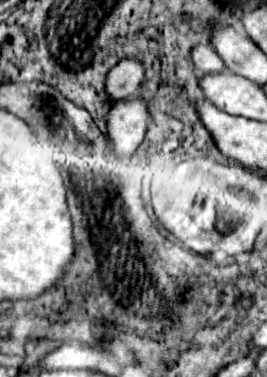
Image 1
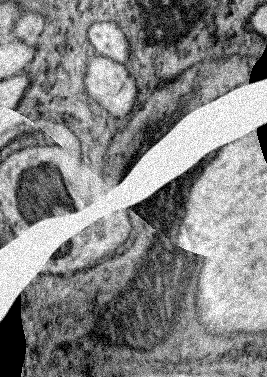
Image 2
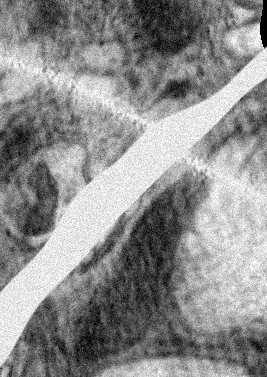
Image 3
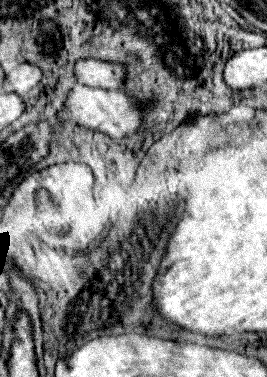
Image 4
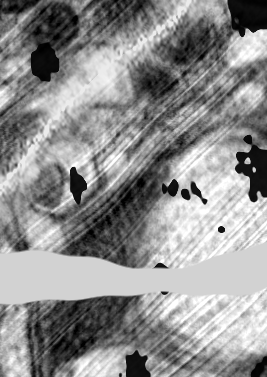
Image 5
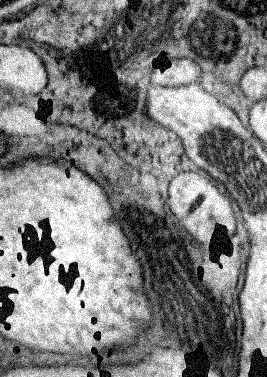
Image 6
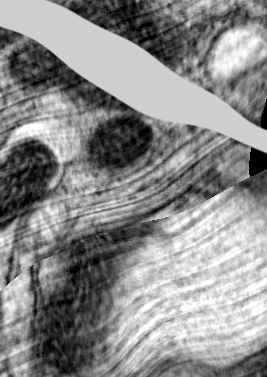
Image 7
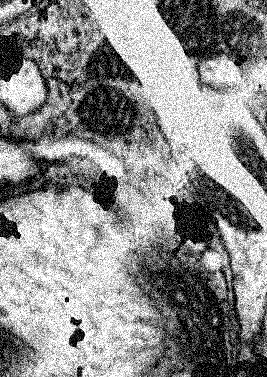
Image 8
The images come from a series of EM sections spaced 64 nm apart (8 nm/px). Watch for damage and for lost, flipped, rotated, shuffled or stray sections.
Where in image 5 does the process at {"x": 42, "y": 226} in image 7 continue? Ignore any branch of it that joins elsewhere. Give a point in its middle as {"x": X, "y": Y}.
{"x": 73, "y": 161}

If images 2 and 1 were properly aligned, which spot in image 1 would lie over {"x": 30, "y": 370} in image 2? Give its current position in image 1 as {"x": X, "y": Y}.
{"x": 258, "y": 335}

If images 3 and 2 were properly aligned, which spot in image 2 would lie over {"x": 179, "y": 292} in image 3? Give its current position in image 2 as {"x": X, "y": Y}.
{"x": 194, "y": 311}

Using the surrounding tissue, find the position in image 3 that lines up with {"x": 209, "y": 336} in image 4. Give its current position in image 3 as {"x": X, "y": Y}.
{"x": 210, "y": 347}

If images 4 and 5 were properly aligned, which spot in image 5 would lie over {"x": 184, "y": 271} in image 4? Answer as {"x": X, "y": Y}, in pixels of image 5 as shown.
{"x": 174, "y": 250}

